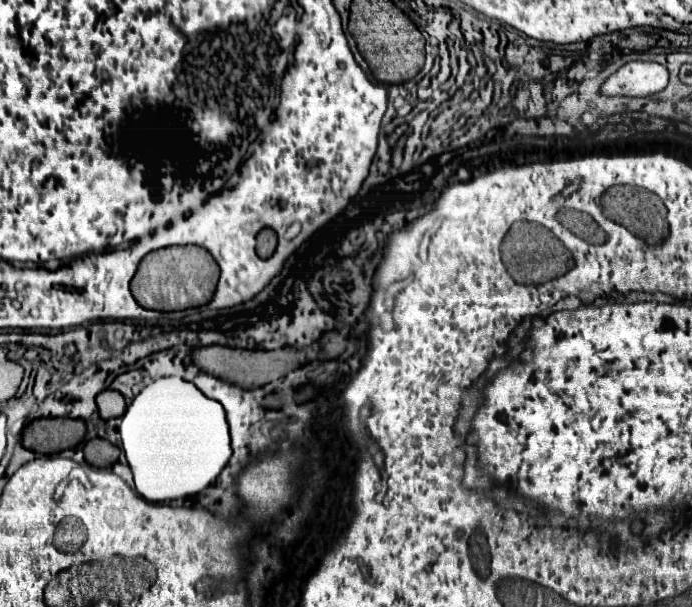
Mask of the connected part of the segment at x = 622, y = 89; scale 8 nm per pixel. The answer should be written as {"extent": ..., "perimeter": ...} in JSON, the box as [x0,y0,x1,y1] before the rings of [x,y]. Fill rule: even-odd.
{"extent":[603,62,669,96],"perimeter":[[[627,62],[603,84],[607,96],[649,96],[661,92],[669,82],[669,70],[657,62]]]}

